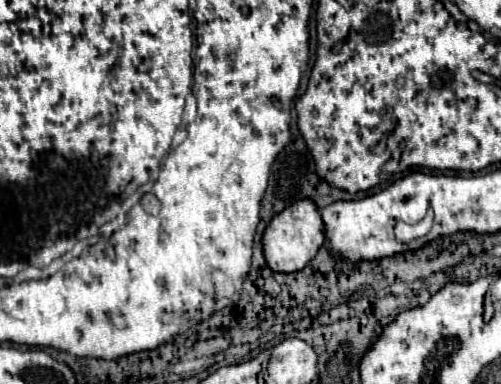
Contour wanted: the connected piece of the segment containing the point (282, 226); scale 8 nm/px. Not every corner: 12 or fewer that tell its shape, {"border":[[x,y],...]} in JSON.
{"border":[[310,199],[278,213],[266,227],[272,271],[300,271],[326,241]]}

